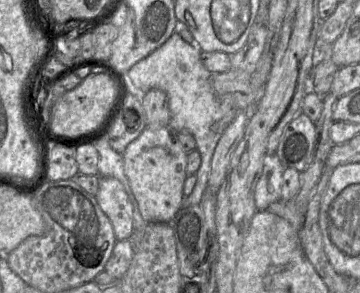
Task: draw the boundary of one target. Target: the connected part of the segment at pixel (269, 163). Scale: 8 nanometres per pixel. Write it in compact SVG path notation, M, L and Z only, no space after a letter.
M276 153L264 159L262 174L255 187L255 205L264 211L270 204L281 199L281 187L285 167Z

